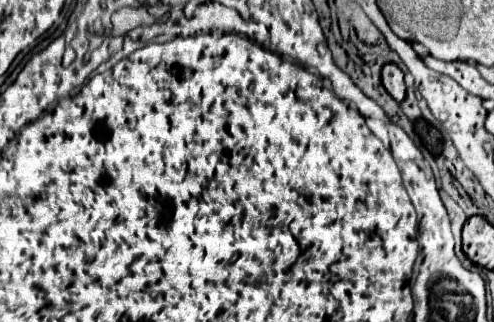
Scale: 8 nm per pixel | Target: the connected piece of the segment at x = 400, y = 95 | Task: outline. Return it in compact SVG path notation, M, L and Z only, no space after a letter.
M392 63L384 65L384 69L382 69L382 83L384 83L386 91L388 91L398 103L404 101L404 97L406 97L404 73L402 73L396 65L392 65Z

